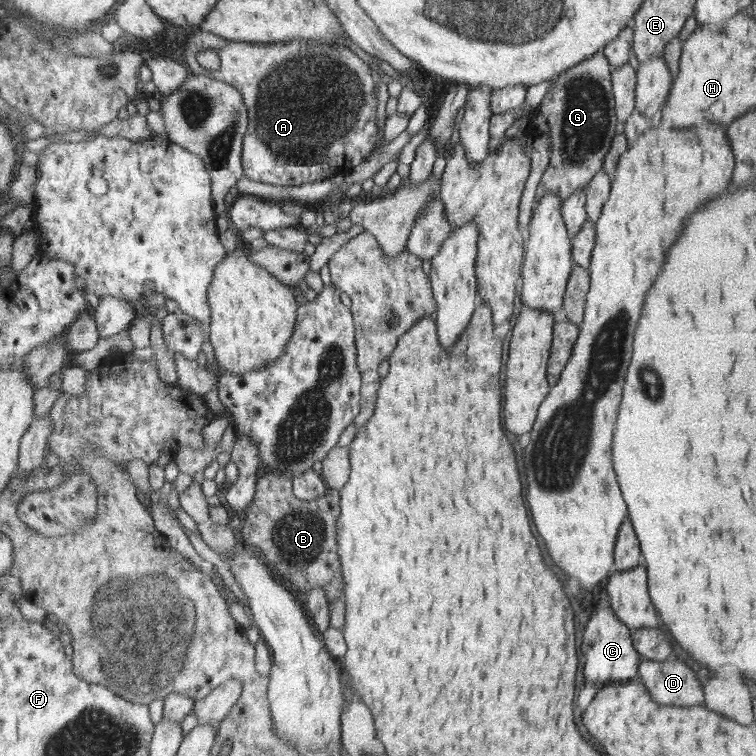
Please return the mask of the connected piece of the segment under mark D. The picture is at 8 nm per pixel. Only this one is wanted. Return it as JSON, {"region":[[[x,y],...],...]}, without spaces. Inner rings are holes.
{"region":[[[677,657],[665,661],[644,660],[638,676],[659,704],[695,706],[705,700],[695,670]]]}

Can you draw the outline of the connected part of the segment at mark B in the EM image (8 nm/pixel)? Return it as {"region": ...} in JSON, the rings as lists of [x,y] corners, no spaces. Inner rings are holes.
{"region":[[[267,472],[258,481],[253,502],[245,509],[244,524],[241,526],[242,537],[245,546],[252,547],[261,553],[275,575],[283,578],[288,587],[293,586],[291,588],[293,593],[308,594],[314,588],[323,588],[332,603],[345,592],[343,562],[339,559],[338,554],[339,516],[341,516],[341,506],[339,506],[339,491],[337,489],[329,488],[325,495],[306,501],[294,495],[292,479],[287,480]]]}

